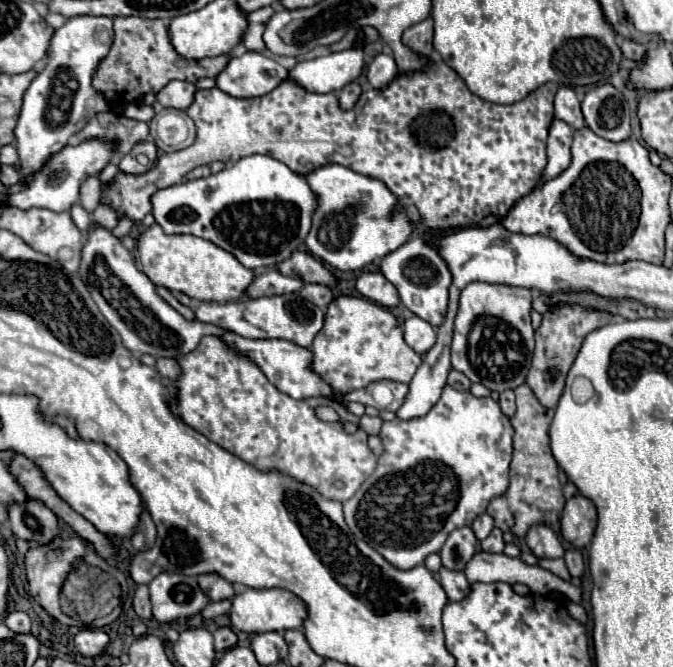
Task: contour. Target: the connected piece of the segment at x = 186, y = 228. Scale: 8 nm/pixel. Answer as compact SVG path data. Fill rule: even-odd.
M249 155L215 175L161 189L151 197L151 203L153 217L165 233L191 233L201 239L207 239L235 255L239 263L251 271L259 267L275 267L277 263L289 259L289 255L303 245L305 235L311 227L311 213L317 205L315 195L311 193L305 177L293 173L287 165L269 155Z

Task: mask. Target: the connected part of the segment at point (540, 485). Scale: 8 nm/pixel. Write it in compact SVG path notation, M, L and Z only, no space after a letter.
M521 385L515 389L517 395L517 413L511 417L515 429L513 437L513 461L507 493L491 499L487 513L493 517L495 527L501 531L511 531L517 537L523 537L531 525L555 525L565 505L563 485L559 483L559 465L553 459L549 447L549 425L553 419L553 409L537 403L537 397L529 387Z

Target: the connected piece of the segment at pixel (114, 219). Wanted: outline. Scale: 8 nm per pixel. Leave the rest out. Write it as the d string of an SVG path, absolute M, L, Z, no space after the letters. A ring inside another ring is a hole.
M101 203L95 211L93 211L93 221L97 225L103 225L107 229L115 229L119 223L119 215L117 211L113 211L113 207L109 207L109 203Z

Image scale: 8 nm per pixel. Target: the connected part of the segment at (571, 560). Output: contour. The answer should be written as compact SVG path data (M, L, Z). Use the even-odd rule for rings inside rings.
M569 549L567 553L565 553L565 561L567 561L567 567L569 567L569 573L573 575L573 577L579 577L581 573L583 573L583 555L581 555L581 551L579 549Z

